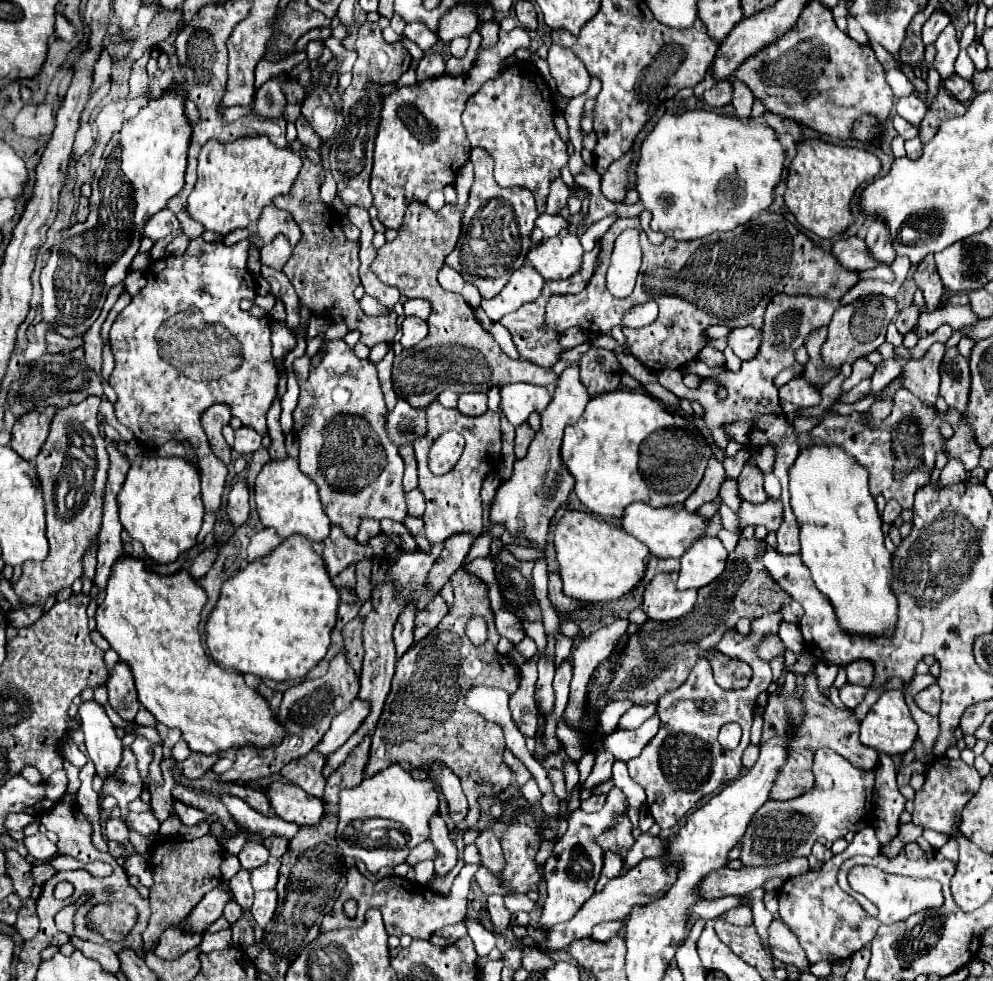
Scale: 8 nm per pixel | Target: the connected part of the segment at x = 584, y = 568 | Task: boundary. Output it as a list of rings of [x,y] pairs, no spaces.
[[[567,511],[553,531],[563,593],[581,603],[609,603],[631,593],[645,573],[649,549],[635,537],[623,533],[617,523],[593,517],[587,511]]]

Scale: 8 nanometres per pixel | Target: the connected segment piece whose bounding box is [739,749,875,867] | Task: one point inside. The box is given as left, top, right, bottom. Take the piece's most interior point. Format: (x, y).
(842, 800)

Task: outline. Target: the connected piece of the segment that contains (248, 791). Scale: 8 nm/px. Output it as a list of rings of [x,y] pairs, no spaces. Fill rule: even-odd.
[[[233,785],[233,787],[231,787],[231,793],[237,795],[237,797],[241,797],[241,799],[243,799],[245,803],[249,803],[253,809],[257,809],[257,811],[261,811],[261,813],[265,813],[265,815],[271,813],[269,799],[267,799],[267,795],[265,795],[263,791],[253,789],[253,787],[249,787],[249,785]]]

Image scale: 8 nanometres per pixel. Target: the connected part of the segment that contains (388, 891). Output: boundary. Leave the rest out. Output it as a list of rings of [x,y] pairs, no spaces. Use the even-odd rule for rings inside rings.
[[[467,863],[461,869],[461,873],[455,877],[451,893],[447,897],[443,897],[443,895],[437,895],[431,887],[425,887],[421,883],[411,883],[411,881],[407,881],[403,877],[385,877],[385,879],[379,879],[379,881],[373,883],[357,867],[349,867],[347,873],[345,873],[347,883],[341,889],[339,899],[335,901],[333,911],[323,917],[321,931],[333,931],[333,929],[339,929],[339,927],[361,927],[365,923],[365,913],[369,909],[379,909],[381,915],[383,915],[383,921],[387,925],[387,933],[389,935],[397,935],[399,937],[399,935],[407,933],[407,935],[411,935],[415,939],[431,939],[431,935],[435,931],[467,919],[469,881],[477,873],[477,869],[479,869],[479,865]],[[345,899],[355,899],[359,903],[359,911],[357,911],[355,919],[347,919],[343,915],[343,901]]]

